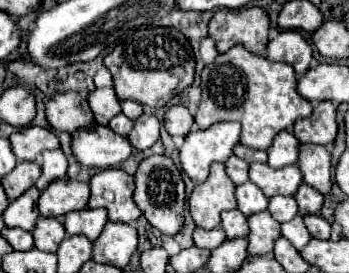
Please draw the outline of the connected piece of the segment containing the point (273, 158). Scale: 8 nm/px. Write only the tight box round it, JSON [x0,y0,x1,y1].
[267,130,299,168]

